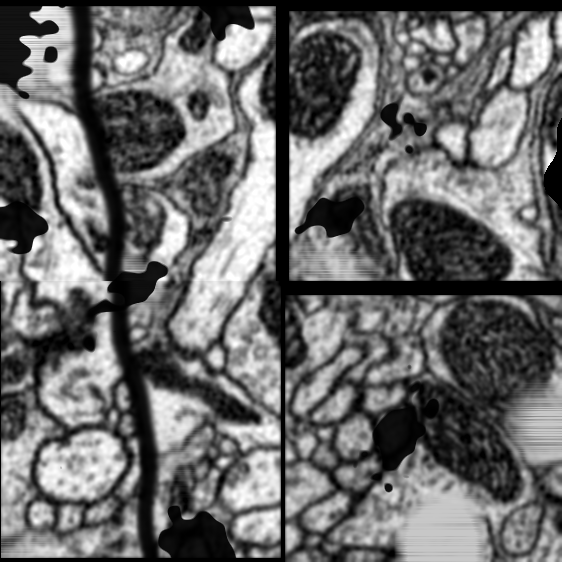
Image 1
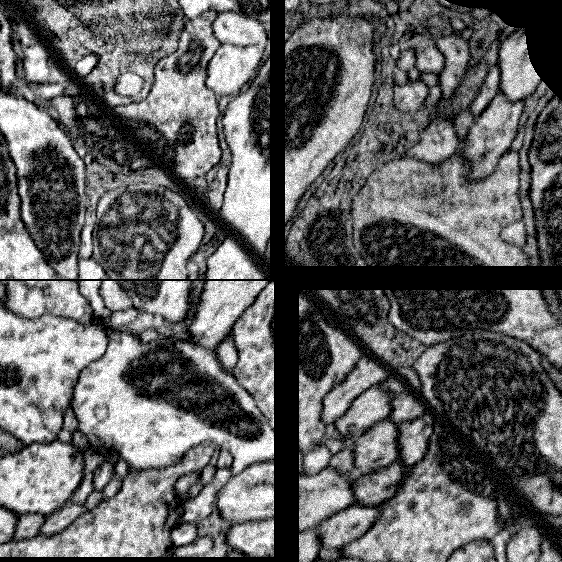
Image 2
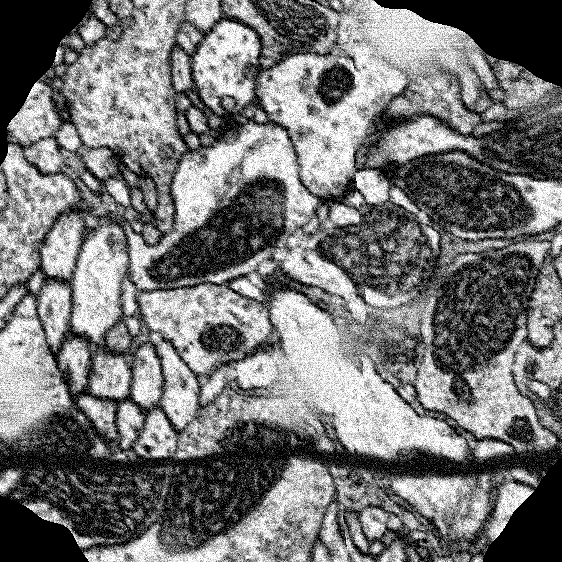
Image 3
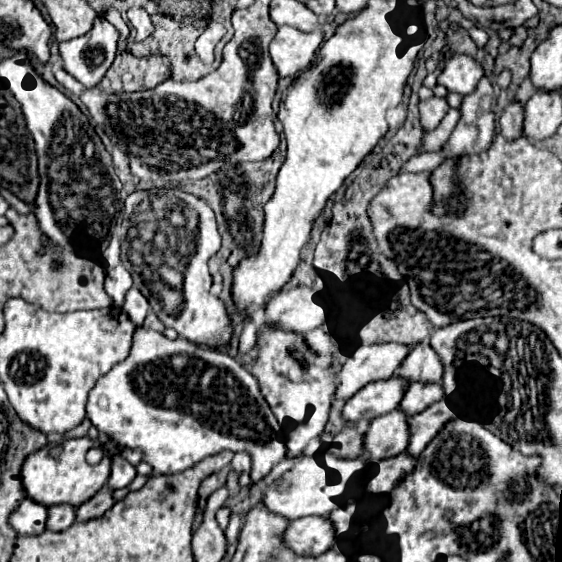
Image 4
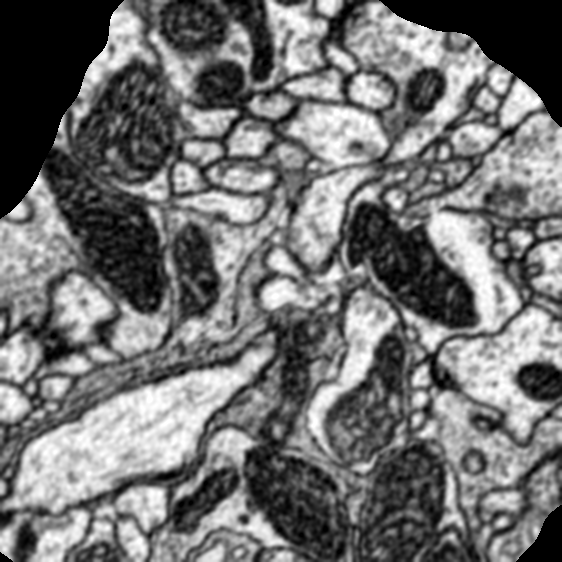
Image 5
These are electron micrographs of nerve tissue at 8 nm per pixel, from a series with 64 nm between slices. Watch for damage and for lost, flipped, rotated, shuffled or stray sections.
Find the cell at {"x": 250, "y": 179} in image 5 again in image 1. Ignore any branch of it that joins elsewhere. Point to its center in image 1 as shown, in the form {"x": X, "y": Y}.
{"x": 343, "y": 402}

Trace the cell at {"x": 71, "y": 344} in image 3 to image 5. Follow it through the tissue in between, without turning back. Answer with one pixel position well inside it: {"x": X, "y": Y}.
{"x": 278, "y": 104}

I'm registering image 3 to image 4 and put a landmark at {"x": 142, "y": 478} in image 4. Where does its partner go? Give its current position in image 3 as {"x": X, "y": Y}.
{"x": 185, "y": 136}

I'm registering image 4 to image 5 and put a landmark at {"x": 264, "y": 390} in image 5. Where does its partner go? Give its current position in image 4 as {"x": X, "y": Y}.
{"x": 258, "y": 208}

